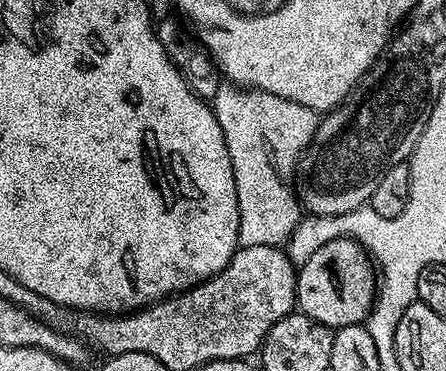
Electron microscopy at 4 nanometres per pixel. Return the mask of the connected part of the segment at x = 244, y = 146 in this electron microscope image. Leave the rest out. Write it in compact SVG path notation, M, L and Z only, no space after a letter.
M229 84L220 86L212 105L218 126L222 126L222 134L226 138L226 150L230 150L230 166L234 170L234 186L238 190L239 247L283 245L302 219L302 208L294 191L296 166L314 138L321 117L310 106L290 102L269 92L241 89Z

